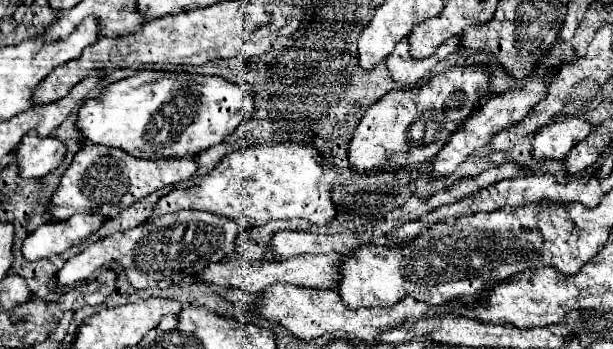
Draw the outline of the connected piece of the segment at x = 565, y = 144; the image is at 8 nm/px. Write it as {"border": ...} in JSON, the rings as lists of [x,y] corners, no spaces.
{"border":[[[564,118],[560,122],[544,126],[544,130],[536,132],[534,136],[532,156],[538,162],[562,160],[590,132],[592,126],[588,126],[586,120],[578,120],[578,118]]]}

